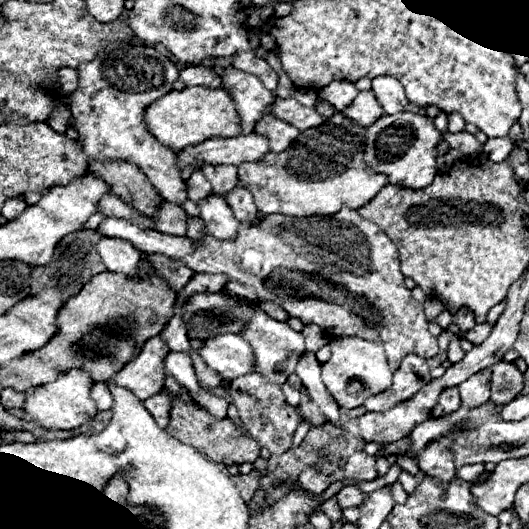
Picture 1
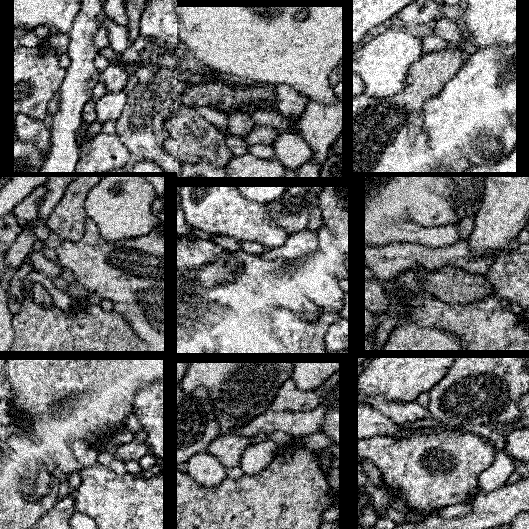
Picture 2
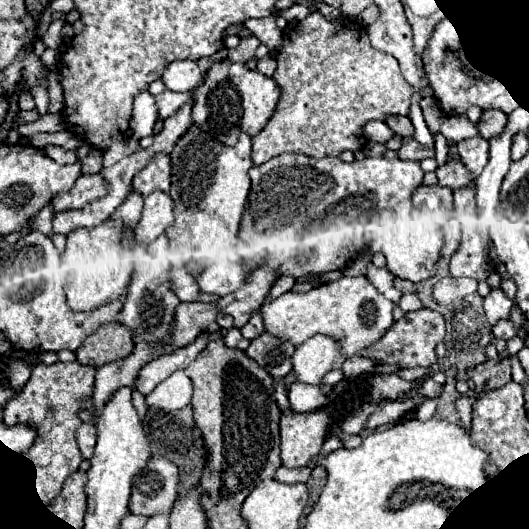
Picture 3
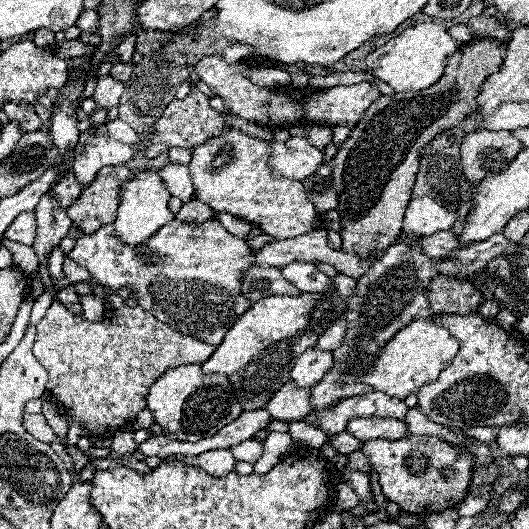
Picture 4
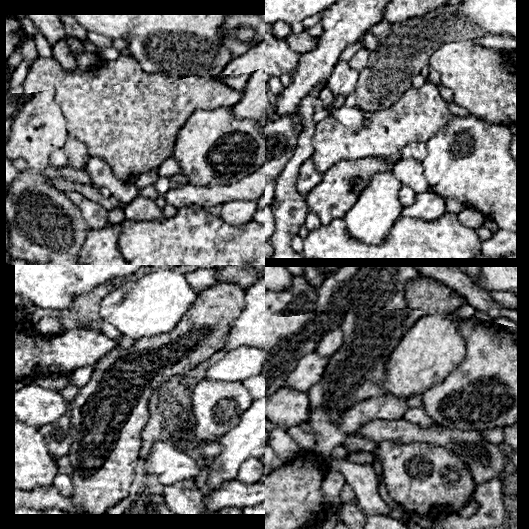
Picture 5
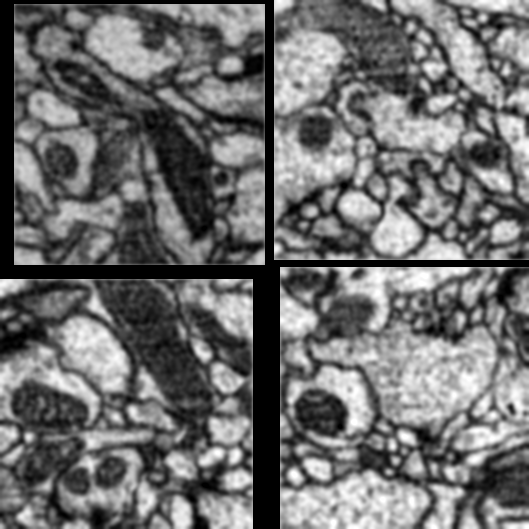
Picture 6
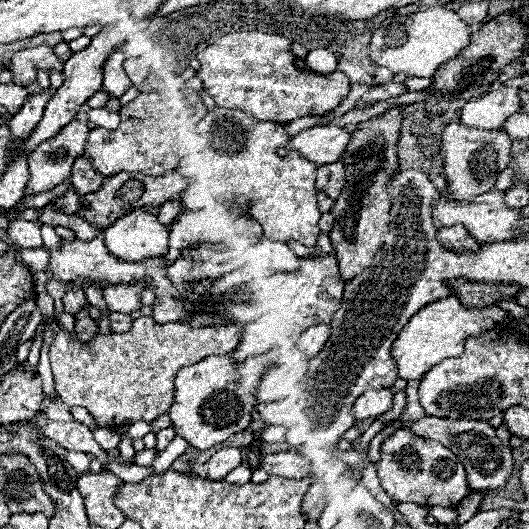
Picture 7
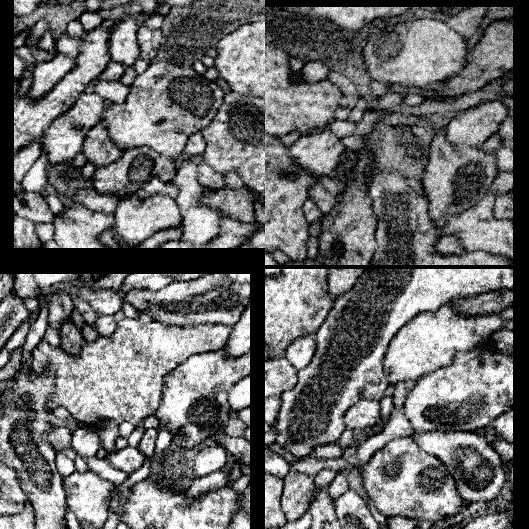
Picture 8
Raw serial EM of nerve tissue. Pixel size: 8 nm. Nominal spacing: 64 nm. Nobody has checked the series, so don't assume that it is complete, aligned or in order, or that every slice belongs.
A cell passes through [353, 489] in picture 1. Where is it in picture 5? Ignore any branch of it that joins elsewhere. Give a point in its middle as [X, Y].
[359, 61]

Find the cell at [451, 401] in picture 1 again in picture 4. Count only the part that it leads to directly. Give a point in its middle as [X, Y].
[67, 191]

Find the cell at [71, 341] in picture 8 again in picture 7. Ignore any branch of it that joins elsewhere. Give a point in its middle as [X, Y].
[86, 327]

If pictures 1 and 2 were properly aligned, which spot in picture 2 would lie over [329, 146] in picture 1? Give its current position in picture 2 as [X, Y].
[241, 403]

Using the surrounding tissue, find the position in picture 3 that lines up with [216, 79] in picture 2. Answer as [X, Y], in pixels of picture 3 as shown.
[412, 407]

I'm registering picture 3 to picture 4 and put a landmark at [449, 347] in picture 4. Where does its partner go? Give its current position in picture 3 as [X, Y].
[74, 303]

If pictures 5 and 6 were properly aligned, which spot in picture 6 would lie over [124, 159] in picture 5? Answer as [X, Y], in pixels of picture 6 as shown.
[432, 419]

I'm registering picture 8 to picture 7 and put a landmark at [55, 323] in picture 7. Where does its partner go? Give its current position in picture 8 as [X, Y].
[36, 325]

